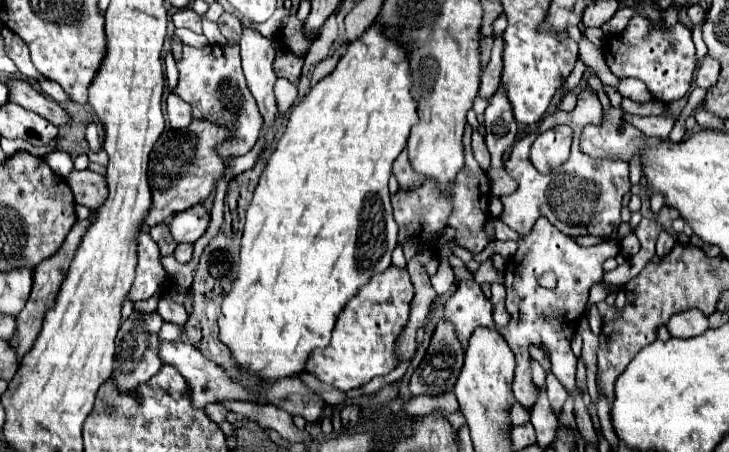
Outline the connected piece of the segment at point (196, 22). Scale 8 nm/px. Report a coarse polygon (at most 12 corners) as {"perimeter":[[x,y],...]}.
{"perimeter":[[192,8],[174,14],[176,28],[202,34],[200,16]]}

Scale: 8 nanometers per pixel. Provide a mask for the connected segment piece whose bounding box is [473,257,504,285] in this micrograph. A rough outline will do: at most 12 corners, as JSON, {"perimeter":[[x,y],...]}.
{"perimeter":[[491,257],[473,272],[474,280],[503,282],[504,276],[492,267]]}

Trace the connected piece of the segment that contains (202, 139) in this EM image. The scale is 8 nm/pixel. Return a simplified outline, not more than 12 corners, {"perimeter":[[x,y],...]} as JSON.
{"perimeter":[[206,120],[166,130],[152,148],[152,206],[168,222],[204,202],[224,174]]}

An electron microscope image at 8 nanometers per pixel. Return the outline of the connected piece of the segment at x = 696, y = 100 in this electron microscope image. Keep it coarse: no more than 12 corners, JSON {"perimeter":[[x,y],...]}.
{"perimeter":[[704,88],[692,90],[688,106],[684,108],[680,122],[690,116],[698,104],[704,102]]}

